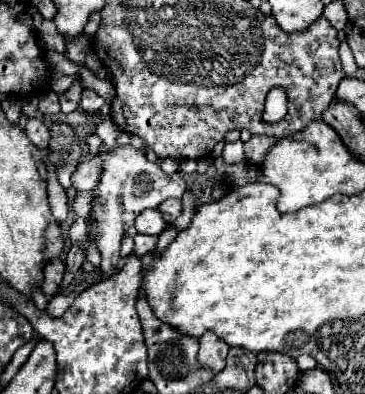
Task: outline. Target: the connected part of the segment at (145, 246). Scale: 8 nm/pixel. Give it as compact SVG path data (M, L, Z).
M137 235L137 237L135 237L135 249L131 251L131 255L143 257L145 253L155 251L157 239L159 239L159 235Z

